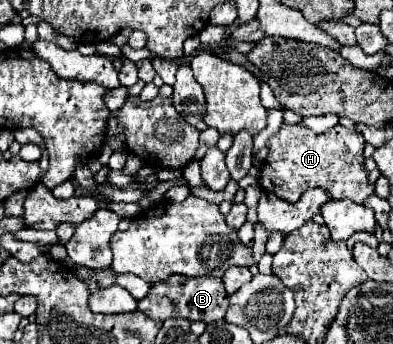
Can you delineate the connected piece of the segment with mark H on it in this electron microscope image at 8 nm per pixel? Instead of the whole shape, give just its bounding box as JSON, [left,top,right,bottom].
[260,124,374,204]

